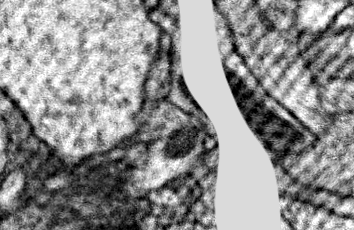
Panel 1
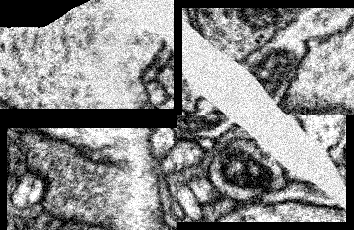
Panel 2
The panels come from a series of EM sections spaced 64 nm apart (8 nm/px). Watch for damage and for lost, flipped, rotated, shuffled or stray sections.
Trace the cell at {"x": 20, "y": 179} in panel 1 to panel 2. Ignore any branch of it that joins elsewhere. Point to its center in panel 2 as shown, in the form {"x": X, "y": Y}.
{"x": 29, "y": 192}

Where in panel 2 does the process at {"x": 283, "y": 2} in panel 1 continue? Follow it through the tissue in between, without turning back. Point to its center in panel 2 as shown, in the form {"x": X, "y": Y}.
{"x": 237, "y": 20}

